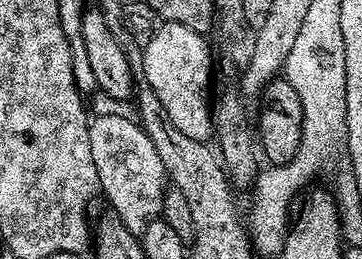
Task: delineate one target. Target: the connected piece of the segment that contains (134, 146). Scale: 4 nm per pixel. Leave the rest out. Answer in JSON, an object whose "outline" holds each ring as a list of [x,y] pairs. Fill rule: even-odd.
{"outline":[[[101,114],[89,123],[89,139],[91,140],[91,160],[95,160],[95,172],[99,176],[100,193],[109,201],[108,209],[127,224],[131,233],[141,235],[147,224],[161,218],[161,205],[167,189],[167,175],[163,168],[163,160],[159,160],[159,152],[155,152],[155,144],[145,135],[145,131],[132,117],[124,118],[121,114]]]}

